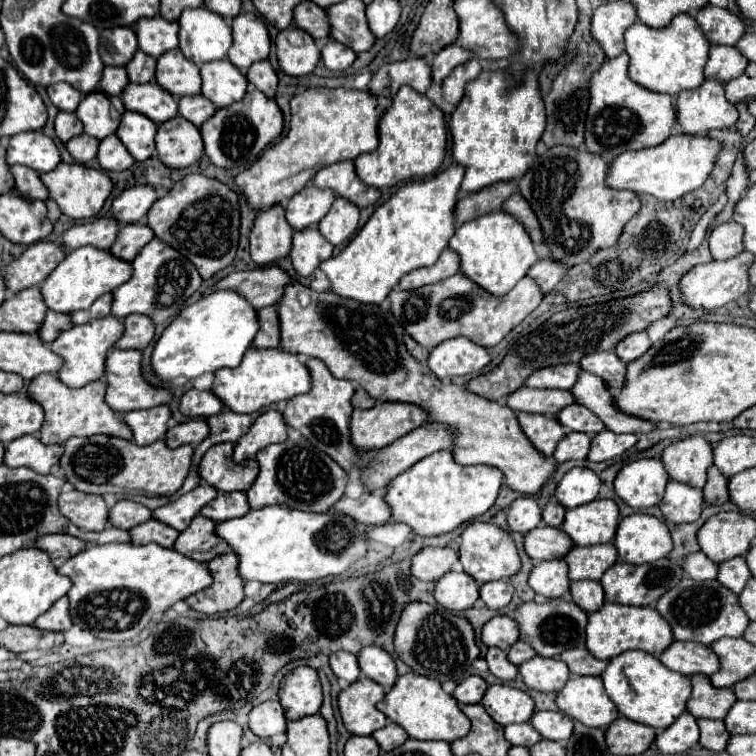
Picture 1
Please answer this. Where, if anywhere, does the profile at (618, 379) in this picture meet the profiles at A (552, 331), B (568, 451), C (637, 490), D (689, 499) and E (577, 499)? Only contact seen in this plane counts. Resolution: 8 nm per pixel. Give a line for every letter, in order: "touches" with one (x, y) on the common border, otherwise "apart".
A: touches (594, 352)
B: apart
C: apart
D: apart
E: apart

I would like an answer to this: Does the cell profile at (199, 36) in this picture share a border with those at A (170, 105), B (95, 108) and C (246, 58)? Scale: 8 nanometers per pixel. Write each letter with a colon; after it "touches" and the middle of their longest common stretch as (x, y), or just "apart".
A: apart
B: apart
C: touches (231, 39)

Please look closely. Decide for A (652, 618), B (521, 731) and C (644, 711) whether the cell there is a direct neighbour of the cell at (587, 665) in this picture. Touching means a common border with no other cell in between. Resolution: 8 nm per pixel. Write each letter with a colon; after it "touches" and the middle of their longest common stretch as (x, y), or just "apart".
A: touches (595, 656)
B: apart
C: touches (605, 668)

